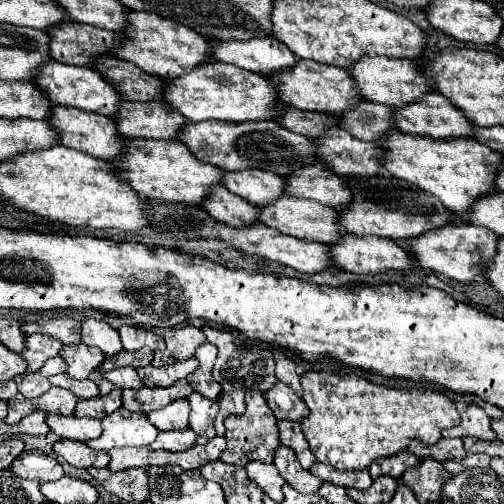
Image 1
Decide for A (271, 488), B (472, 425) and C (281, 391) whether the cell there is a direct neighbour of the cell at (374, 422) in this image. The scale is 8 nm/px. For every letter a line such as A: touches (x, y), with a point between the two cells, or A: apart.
A: apart
B: touches (452, 426)
C: touches (306, 407)

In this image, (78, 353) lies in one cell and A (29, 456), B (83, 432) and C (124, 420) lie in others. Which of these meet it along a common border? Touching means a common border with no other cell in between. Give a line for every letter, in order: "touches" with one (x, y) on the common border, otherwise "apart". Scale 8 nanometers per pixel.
A: apart
B: apart
C: apart

